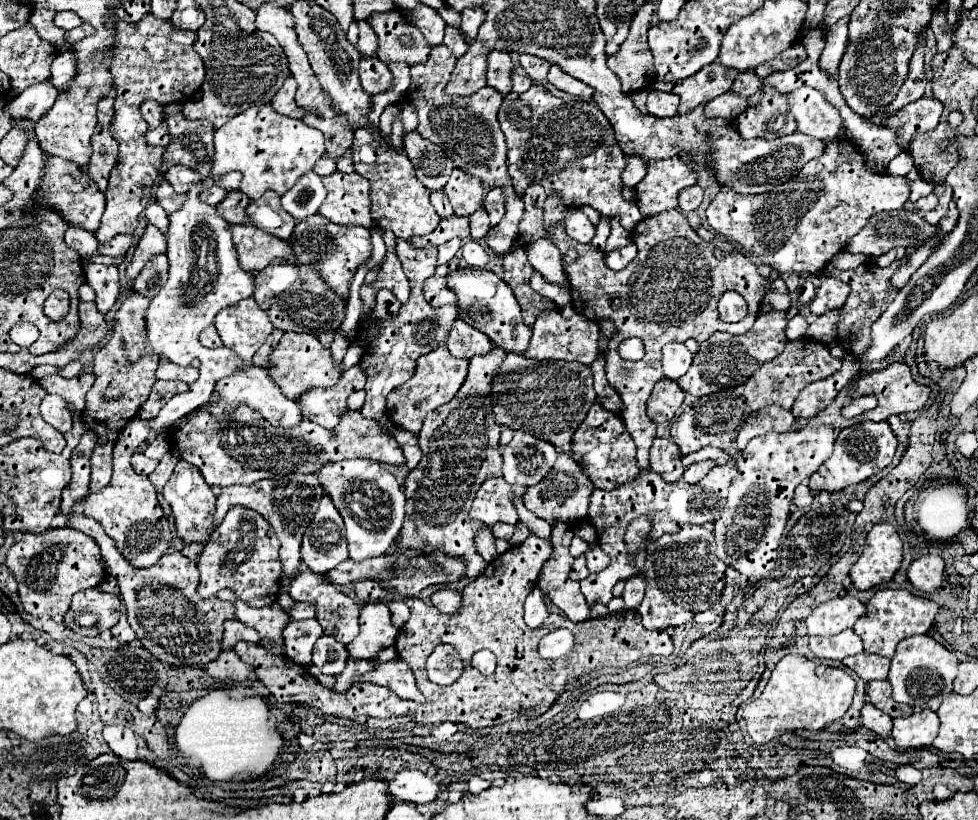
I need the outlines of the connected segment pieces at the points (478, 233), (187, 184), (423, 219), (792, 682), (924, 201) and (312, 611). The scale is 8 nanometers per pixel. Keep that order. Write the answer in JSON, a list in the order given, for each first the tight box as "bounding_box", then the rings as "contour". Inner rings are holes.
[{"bounding_box":[468,209,490,239],"contour":[[[484,209],[474,211],[472,215],[468,215],[468,219],[470,219],[470,235],[474,239],[486,237],[486,233],[490,231],[490,227],[488,227],[488,215],[484,213]]]},{"bounding_box":[164,165,202,193],"contour":[[[174,165],[172,169],[168,169],[164,177],[166,177],[166,181],[174,187],[176,193],[188,193],[188,189],[190,189],[194,183],[202,181],[202,175],[200,175],[200,173],[192,171],[190,167],[182,167],[182,165]]]},{"bounding_box":[352,129,440,239],"contour":[[[358,129],[354,131],[352,159],[354,171],[372,181],[370,199],[376,227],[390,229],[400,239],[410,239],[412,235],[426,235],[438,225],[440,217],[430,205],[430,191],[418,181],[414,165],[404,153],[388,153],[388,149],[380,149],[380,145],[376,145],[376,137],[372,137],[368,129]]]},{"bounding_box":[742,655,856,745],"contour":[[[786,655],[774,667],[762,695],[742,707],[742,717],[750,739],[764,745],[786,731],[826,729],[848,711],[854,691],[856,681],[844,669],[818,665],[802,655]]]},{"bounding_box":[904,193,938,215],"contour":[[[930,193],[928,197],[922,197],[922,199],[918,199],[918,201],[906,201],[906,203],[904,203],[904,209],[906,209],[906,211],[918,211],[920,215],[924,215],[926,211],[934,209],[936,203],[938,203],[936,195]]]},{"bounding_box":[290,603,316,619],"contour":[[[300,603],[290,613],[290,619],[308,619],[308,617],[316,617],[316,607],[312,603]]]}]

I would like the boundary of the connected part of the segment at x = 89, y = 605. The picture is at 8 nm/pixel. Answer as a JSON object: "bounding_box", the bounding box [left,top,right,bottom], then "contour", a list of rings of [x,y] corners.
{"bounding_box":[64,589,122,637],"contour":[[[86,589],[72,597],[64,623],[78,635],[96,637],[118,623],[122,597],[118,593],[104,593],[100,589]]]}

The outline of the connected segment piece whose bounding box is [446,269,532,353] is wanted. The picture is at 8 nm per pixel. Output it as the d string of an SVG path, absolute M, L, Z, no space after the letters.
M456 269L448 277L448 289L456 293L458 297L458 317L476 327L478 331L486 333L492 343L504 347L508 353L512 351L524 351L530 343L532 329L524 325L520 315L520 305L514 299L514 293L508 283L504 283L498 275L492 271L480 271L480 269Z

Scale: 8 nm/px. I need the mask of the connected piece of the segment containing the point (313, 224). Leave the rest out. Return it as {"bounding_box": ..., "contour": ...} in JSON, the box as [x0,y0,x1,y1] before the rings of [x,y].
{"bounding_box":[290,213,372,301],"contour":[[[318,213],[300,221],[294,227],[294,233],[290,237],[290,245],[294,249],[294,263],[298,267],[310,265],[314,267],[322,281],[344,301],[350,295],[350,283],[354,279],[354,273],[360,263],[364,263],[372,255],[372,245],[370,245],[370,231],[360,227],[360,225],[336,225],[328,221],[326,217],[320,217]]]}

